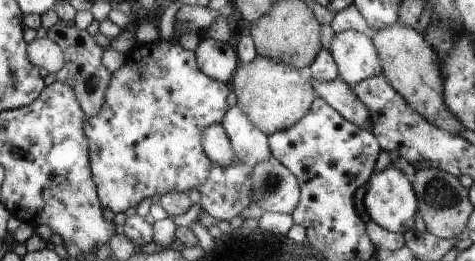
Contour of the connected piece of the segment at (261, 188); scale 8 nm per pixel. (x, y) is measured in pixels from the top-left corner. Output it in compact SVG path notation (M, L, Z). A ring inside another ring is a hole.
M269 157L253 169L252 203L266 212L289 214L296 211L300 203L299 178L277 161Z

